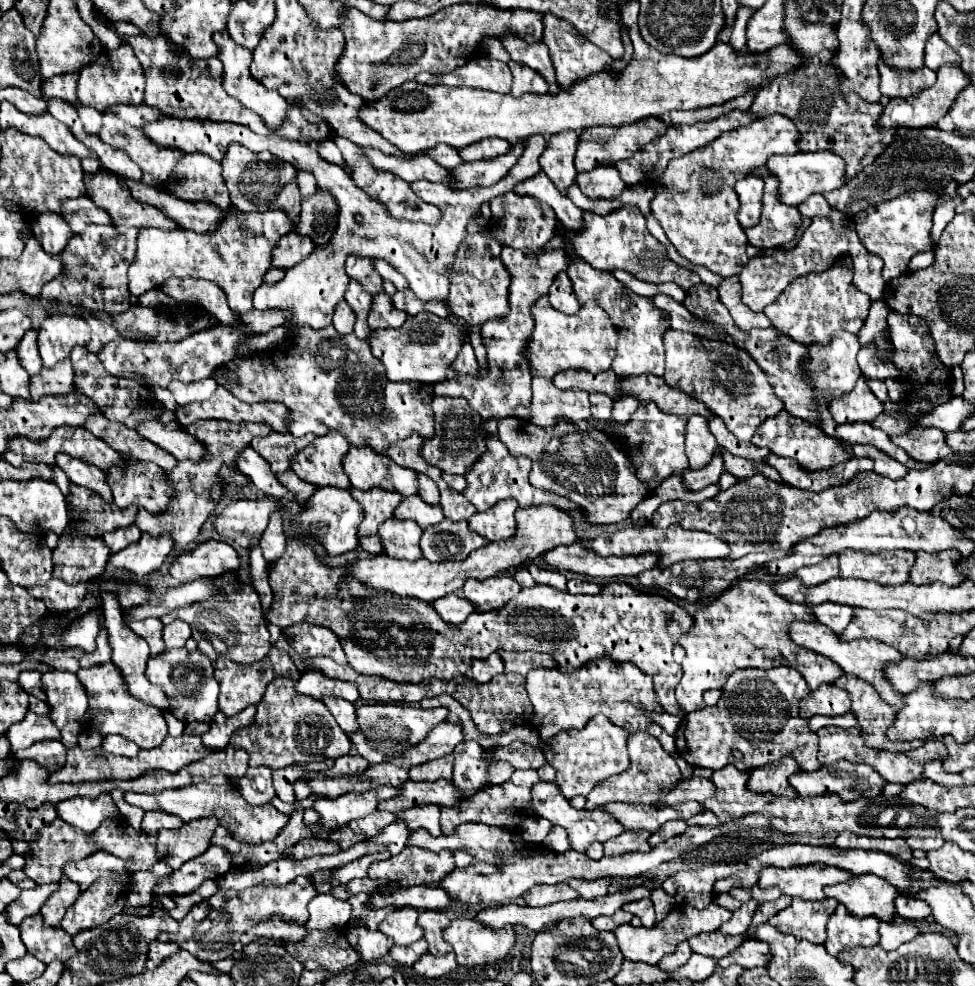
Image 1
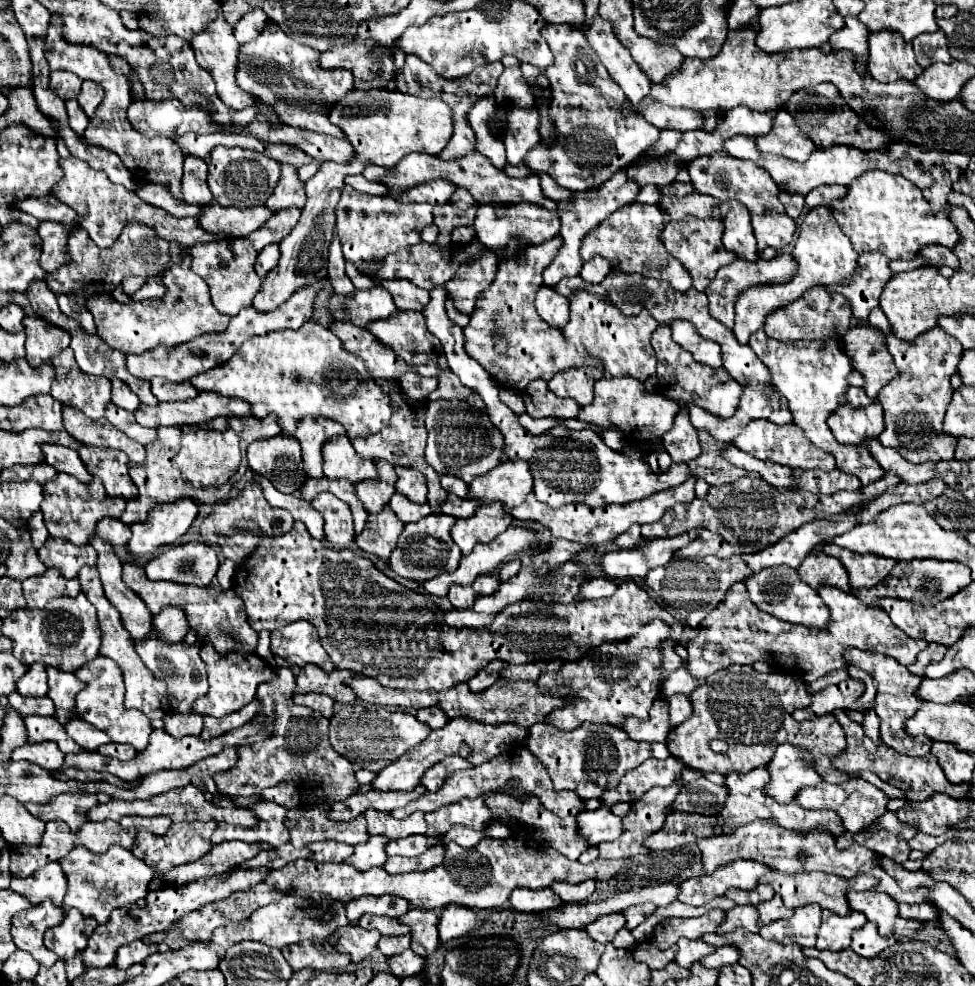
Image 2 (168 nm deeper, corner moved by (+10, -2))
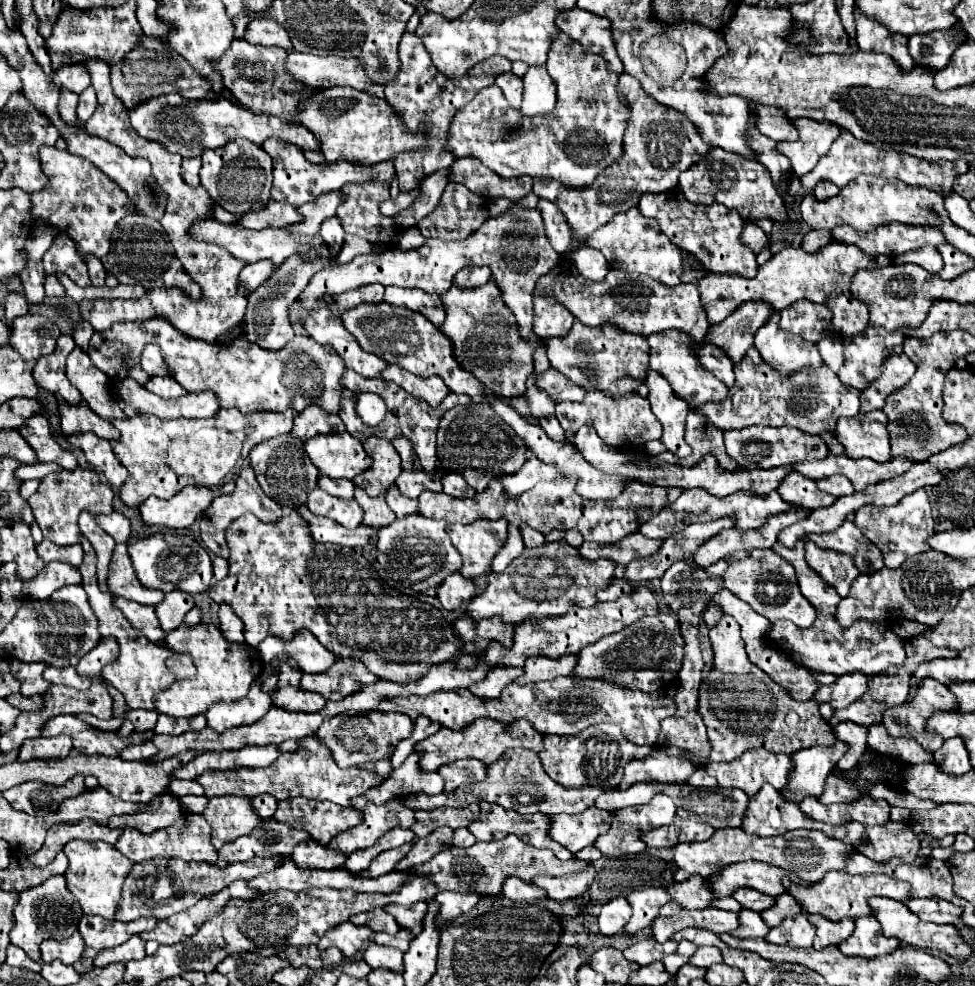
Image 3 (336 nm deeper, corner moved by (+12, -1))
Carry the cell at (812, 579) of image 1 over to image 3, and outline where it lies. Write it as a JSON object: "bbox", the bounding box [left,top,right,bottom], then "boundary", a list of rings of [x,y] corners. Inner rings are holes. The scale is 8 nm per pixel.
{"bbox":[806,541,860,597],"boundary":[[[806,541],[806,563],[828,583],[840,597],[846,597],[854,579],[860,575],[850,555],[822,549],[812,541]]]}

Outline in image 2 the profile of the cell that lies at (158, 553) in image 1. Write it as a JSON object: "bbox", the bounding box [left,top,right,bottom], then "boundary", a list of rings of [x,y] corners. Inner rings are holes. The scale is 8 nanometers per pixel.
{"bbox":[128,500,198,556],"boundary":[[[180,500],[178,504],[152,508],[146,524],[132,524],[128,552],[134,556],[148,556],[162,546],[174,544],[190,528],[196,514],[198,506],[194,500]]]}

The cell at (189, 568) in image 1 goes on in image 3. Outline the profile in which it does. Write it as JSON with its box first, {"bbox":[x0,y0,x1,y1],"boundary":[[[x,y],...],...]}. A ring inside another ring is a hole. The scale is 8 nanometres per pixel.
{"bbox":[128,533,214,595],"boundary":[[[154,533],[146,539],[128,543],[128,553],[132,559],[136,579],[148,589],[160,589],[164,593],[168,593],[172,589],[180,589],[190,595],[198,595],[198,593],[208,591],[208,587],[214,581],[212,561],[210,561],[206,549],[188,535]]]}

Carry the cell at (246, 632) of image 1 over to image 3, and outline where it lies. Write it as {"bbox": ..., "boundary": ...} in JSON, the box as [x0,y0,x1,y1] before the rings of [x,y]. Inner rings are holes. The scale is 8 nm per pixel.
{"bbox":[108,543,164,605],"boundary":[[[116,543],[114,547],[114,555],[108,571],[108,589],[116,597],[124,597],[128,601],[136,601],[144,605],[158,605],[160,599],[164,597],[162,591],[148,591],[146,587],[140,587],[140,583],[136,583],[132,561],[128,559],[128,551],[124,543]]]}

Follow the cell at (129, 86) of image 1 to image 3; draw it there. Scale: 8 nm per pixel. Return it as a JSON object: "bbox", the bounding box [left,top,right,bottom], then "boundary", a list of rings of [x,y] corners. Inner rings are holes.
{"bbox":[76,87,96,123],"boundary":[[[88,87],[80,93],[80,101],[78,101],[78,109],[76,109],[78,119],[86,123],[92,117],[94,109],[96,109],[96,93],[94,93],[94,87]]]}

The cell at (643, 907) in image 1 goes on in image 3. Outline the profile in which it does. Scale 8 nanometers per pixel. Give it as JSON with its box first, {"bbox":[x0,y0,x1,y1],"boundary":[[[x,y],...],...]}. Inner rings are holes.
{"bbox":[624,887,670,935],"boundary":[[[646,887],[640,891],[632,891],[628,895],[628,901],[634,909],[632,919],[628,921],[628,925],[624,927],[628,935],[636,935],[638,931],[646,929],[652,925],[652,921],[658,917],[658,911],[662,905],[666,905],[670,901],[670,893],[666,891],[666,887]]]}

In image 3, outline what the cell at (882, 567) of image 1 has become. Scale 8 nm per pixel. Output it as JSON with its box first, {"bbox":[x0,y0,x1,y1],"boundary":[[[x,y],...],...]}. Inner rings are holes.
{"bbox":[806,519,884,573],"boundary":[[[846,519],[836,531],[806,535],[806,539],[814,541],[816,545],[820,545],[824,549],[834,549],[834,551],[852,555],[856,561],[856,567],[862,573],[876,571],[876,569],[884,567],[880,551],[874,547],[874,543],[870,539],[866,539],[862,535],[862,531],[850,519]]]}

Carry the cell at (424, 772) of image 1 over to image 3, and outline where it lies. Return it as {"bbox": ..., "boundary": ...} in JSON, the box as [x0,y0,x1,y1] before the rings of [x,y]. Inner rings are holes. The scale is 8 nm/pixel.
{"bbox":[440,759,486,793],"boundary":[[[462,759],[462,761],[440,767],[440,775],[446,781],[444,793],[452,793],[462,785],[484,781],[486,779],[486,765],[476,759]]]}

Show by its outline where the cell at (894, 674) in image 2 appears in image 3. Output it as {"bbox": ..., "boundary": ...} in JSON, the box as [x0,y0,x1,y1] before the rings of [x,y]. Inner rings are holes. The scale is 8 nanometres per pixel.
{"bbox":[882,679,958,753],"boundary":[[[924,679],[922,685],[918,687],[918,695],[916,695],[916,699],[912,703],[902,703],[898,707],[886,709],[884,719],[882,719],[882,725],[888,729],[888,733],[892,737],[916,739],[926,751],[932,751],[934,753],[942,745],[942,737],[936,735],[936,733],[930,733],[926,729],[928,719],[934,715],[934,711],[952,711],[952,713],[958,713],[958,703],[956,703],[956,697],[948,691],[948,687],[944,687],[942,683],[938,683],[934,679]]]}

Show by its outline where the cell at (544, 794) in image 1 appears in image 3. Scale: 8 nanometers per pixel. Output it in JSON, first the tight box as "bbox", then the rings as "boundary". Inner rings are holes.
{"bbox":[468,803,574,861],"boundary":[[[480,803],[480,817],[468,825],[468,831],[478,841],[494,841],[506,835],[516,835],[532,847],[554,851],[560,861],[568,861],[574,857],[568,849],[560,847],[560,843],[548,839],[548,817],[540,813],[520,815],[500,805]]]}

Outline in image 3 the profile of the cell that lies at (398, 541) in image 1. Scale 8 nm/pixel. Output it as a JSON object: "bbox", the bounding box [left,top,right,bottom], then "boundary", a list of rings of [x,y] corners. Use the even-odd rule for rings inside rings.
{"bbox":[354,487,396,531],"boundary":[[[356,487],[354,491],[354,499],[360,503],[360,507],[364,509],[364,525],[370,525],[370,527],[376,527],[376,531],[388,523],[392,523],[396,519],[396,515],[392,515],[390,507],[386,505],[384,501],[384,495],[378,495],[378,497],[368,497],[364,493],[364,489]]]}

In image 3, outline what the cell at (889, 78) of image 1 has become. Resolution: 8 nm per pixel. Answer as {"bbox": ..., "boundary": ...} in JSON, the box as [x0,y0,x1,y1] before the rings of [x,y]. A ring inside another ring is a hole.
{"bbox":[856,11,914,71],"boundary":[[[856,11],[856,43],[864,45],[864,51],[890,55],[902,67],[902,71],[914,67],[912,57],[908,53],[908,37],[890,33],[880,21],[866,17],[858,11]]]}

